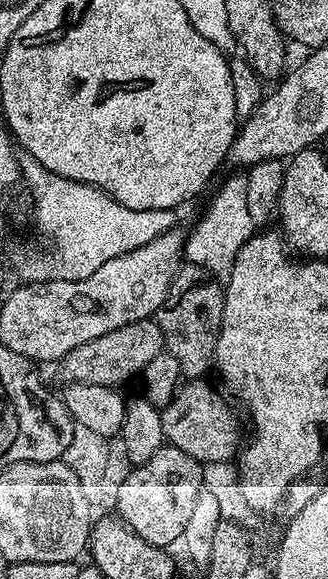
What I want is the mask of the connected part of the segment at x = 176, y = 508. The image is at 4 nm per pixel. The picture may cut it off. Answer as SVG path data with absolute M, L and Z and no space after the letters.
M165 445L150 457L150 461L131 468L124 484L116 491L115 514L129 531L133 531L142 541L155 547L171 548L171 543L183 540L186 524L194 514L194 504L200 492L205 490L205 468L190 453Z

